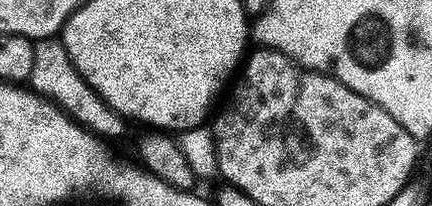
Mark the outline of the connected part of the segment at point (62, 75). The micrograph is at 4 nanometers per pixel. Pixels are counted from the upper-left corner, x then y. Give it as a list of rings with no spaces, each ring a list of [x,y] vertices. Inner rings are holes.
[[[61,39],[35,41],[34,70],[30,79],[33,91],[65,110],[83,128],[89,129],[94,135],[103,139],[113,140],[120,137],[126,130],[127,121],[112,110],[103,99],[82,78],[76,66],[68,56],[67,48]]]

